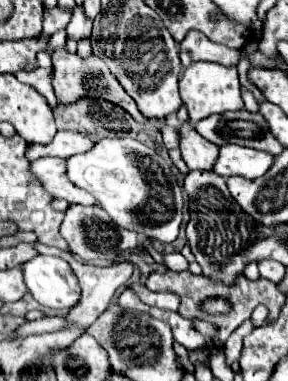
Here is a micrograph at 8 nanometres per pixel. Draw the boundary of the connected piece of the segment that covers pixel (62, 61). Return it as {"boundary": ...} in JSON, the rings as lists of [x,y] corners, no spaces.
{"boundary":[[[64,46],[56,48],[52,52],[52,66],[54,66],[54,76],[52,76],[52,88],[56,94],[58,104],[66,106],[72,104],[84,96],[88,98],[102,98],[108,100],[120,108],[124,108],[136,122],[144,122],[144,116],[138,112],[134,100],[126,94],[126,90],[120,86],[120,82],[112,76],[112,72],[106,68],[106,64],[98,58],[98,56],[88,56],[88,58],[80,58],[78,54],[70,54]]]}

